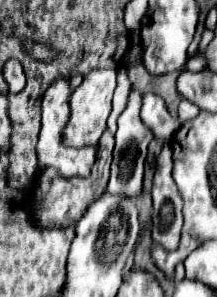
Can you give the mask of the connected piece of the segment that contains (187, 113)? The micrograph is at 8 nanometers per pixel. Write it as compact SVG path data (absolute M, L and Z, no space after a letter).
M183 98L181 104L179 104L179 120L187 122L187 120L193 120L197 114L199 114L199 108Z

